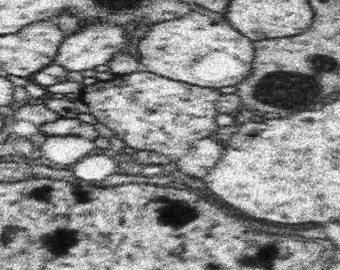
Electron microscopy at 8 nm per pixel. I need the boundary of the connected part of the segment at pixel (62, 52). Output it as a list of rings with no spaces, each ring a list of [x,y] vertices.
[[[95,20],[95,22],[85,26],[82,31],[73,33],[62,40],[59,45],[54,62],[59,66],[75,72],[94,69],[100,64],[108,64],[115,53],[128,52],[129,45],[134,44],[126,36],[126,27],[113,24],[108,20]]]

